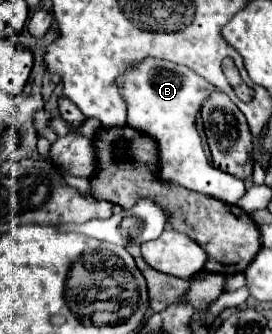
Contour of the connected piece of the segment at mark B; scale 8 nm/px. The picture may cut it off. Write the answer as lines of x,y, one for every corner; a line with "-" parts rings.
143,59
139,65
133,65
119,77
117,85
121,87
123,101
127,105
127,125
153,135
161,147
159,177
173,181
185,189
215,197
223,203
235,205
245,195
245,185
241,179
209,167
199,133
195,129
195,113
199,113
205,97
215,91
207,85
203,77
191,73
185,65
175,65
163,59

